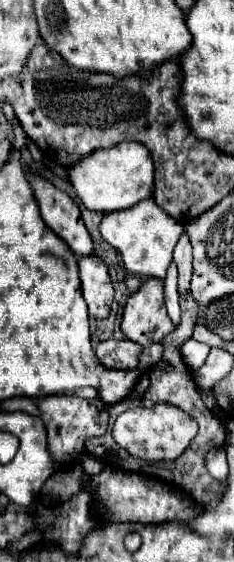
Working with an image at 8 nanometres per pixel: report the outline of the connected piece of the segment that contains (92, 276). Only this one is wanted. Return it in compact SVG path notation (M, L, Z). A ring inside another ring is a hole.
M86 255L78 261L80 281L82 281L82 297L88 305L88 313L94 319L104 319L110 313L114 289L108 275L108 267L98 255Z

